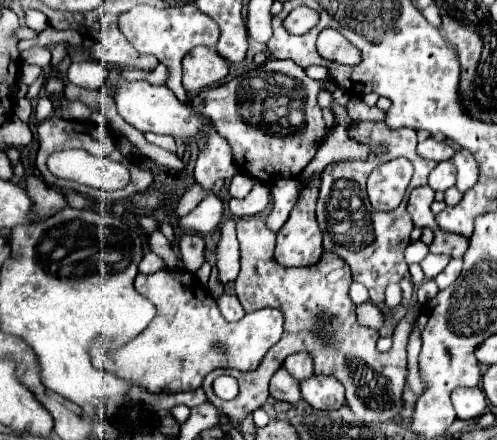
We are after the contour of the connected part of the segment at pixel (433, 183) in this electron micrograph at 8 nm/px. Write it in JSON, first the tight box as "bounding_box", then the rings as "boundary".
{"bounding_box":[428,162,456,190],"boundary":[[[440,162],[428,176],[428,186],[434,190],[448,190],[456,182],[456,168],[448,162]]]}

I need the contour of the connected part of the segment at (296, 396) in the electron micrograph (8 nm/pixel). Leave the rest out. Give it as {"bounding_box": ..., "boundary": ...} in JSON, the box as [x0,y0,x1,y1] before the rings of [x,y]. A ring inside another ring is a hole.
{"bounding_box":[270,366,302,404],"boundary":[[[282,366],[270,380],[270,396],[274,400],[284,400],[284,402],[296,404],[302,398],[300,382]]]}

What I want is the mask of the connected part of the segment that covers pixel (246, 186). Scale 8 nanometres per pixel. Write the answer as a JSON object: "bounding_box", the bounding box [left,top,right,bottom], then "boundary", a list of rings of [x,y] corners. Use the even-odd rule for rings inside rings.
{"bounding_box":[230,172,256,200],"boundary":[[[238,172],[238,174],[230,180],[230,194],[232,194],[232,198],[238,198],[238,200],[246,198],[254,184],[256,184],[256,180],[252,180],[252,176],[248,176],[248,174],[244,174],[244,172]]]}

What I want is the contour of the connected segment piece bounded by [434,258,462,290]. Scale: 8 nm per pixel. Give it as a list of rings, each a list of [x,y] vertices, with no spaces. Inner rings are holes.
[[[454,258],[454,260],[450,260],[450,264],[448,264],[434,280],[436,280],[438,288],[444,290],[444,288],[450,286],[452,282],[456,282],[456,278],[460,276],[460,272],[462,272],[462,260],[460,260],[460,258]]]

